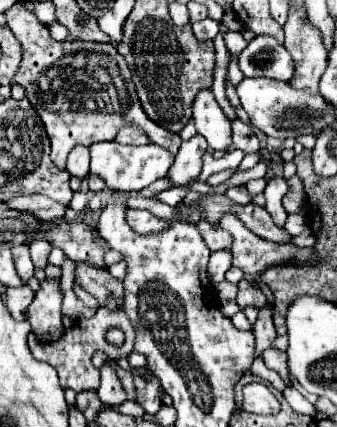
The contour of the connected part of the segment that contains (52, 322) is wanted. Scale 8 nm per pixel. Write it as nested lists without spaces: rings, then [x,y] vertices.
[[[45,280],[41,288],[35,292],[33,304],[25,312],[25,318],[29,320],[33,334],[43,344],[57,340],[63,332],[61,300],[63,300],[63,294],[59,288],[59,280],[55,282]]]

